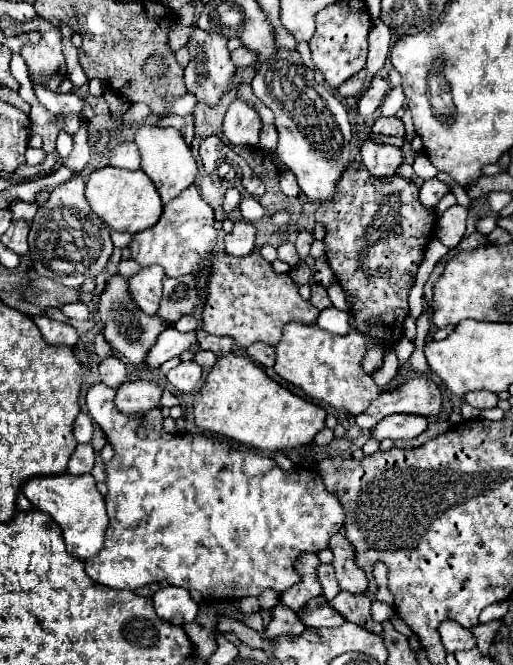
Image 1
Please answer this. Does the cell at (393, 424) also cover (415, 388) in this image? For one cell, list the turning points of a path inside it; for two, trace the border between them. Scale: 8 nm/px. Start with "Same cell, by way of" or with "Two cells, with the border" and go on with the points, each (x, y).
Two cells, with the border (370, 430), (384, 417), (394, 413), (420, 415), (425, 420), (429, 420)

